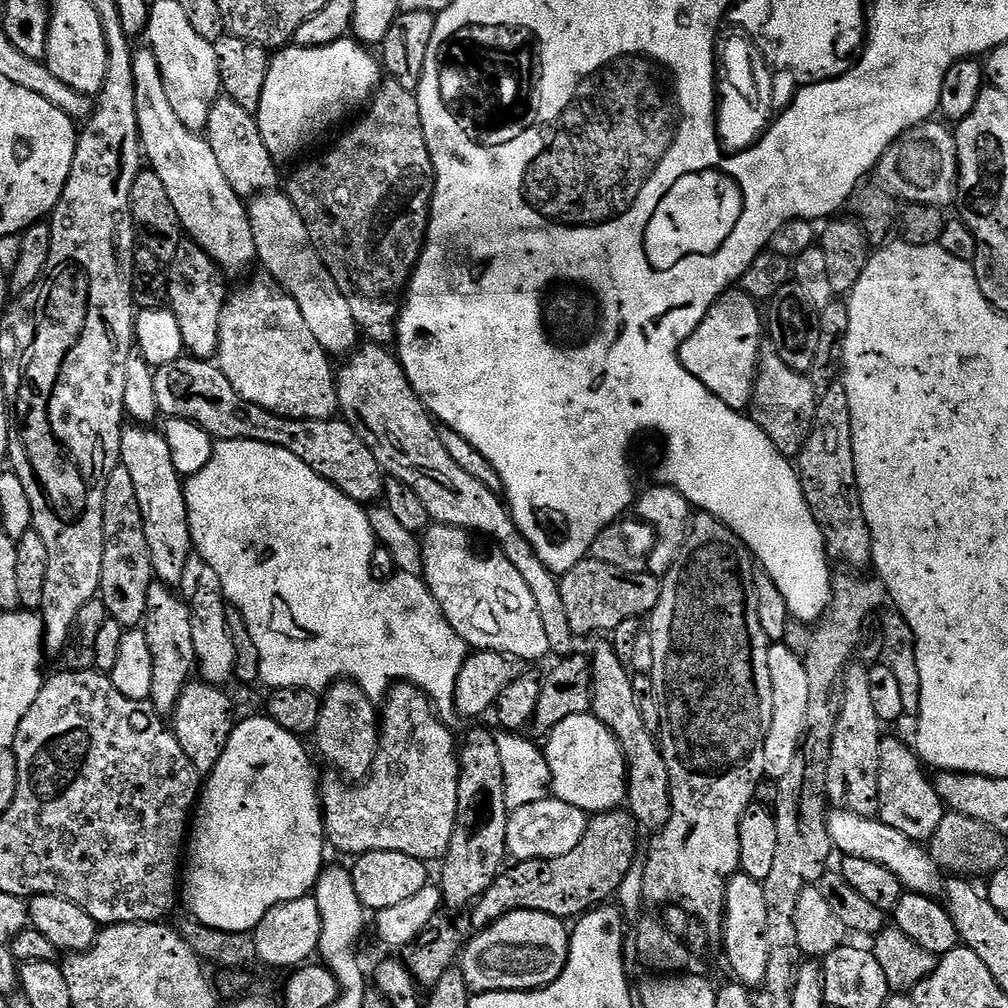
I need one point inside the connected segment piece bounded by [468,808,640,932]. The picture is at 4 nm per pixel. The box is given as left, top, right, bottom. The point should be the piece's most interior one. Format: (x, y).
(566, 887)

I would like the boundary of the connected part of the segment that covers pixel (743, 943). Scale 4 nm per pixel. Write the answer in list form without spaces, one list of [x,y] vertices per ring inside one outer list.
[[[743,874],[733,876],[724,903],[724,956],[737,981],[749,990],[759,989],[770,963],[770,945],[766,942],[766,894],[761,881]]]

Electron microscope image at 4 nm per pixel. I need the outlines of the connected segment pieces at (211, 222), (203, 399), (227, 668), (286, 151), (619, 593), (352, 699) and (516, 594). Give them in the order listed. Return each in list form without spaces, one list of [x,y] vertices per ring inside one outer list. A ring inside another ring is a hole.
[[[147,46],[137,47],[133,51],[132,57],[134,58],[134,106],[138,114],[138,126],[140,127],[140,143],[142,145],[143,155],[150,163],[151,171],[158,174],[158,178],[162,178],[162,186],[166,186],[166,194],[170,194],[170,202],[174,202],[174,210],[178,210],[178,218],[183,231],[196,243],[202,246],[202,250],[206,250],[206,254],[210,254],[210,258],[214,263],[219,264],[225,273],[240,272],[243,268],[248,268],[251,264],[257,263],[256,247],[254,246],[254,230],[252,229],[252,220],[248,217],[248,209],[245,201],[235,193],[231,188],[230,182],[226,180],[226,176],[222,174],[222,169],[218,166],[218,161],[214,158],[214,152],[209,146],[207,139],[201,133],[191,132],[186,126],[182,126],[182,121],[178,119],[178,114],[174,114],[173,108],[170,107],[170,98],[166,98],[166,86],[162,82],[162,74],[158,66],[158,58],[153,54],[151,48]]]
[[[188,354],[155,369],[154,395],[158,397],[161,417],[185,419],[197,424],[213,441],[249,440],[282,446],[282,450],[290,450],[290,454],[302,458],[314,474],[326,478],[326,482],[347,494],[349,500],[368,506],[383,497],[385,473],[374,454],[370,454],[366,442],[362,442],[342,418],[295,420],[274,414],[262,406],[254,406],[254,402],[240,399],[238,390],[230,386],[230,378],[222,374],[219,366]]]
[[[193,554],[188,557],[186,568],[182,570],[182,582],[178,586],[178,592],[184,603],[188,605],[190,630],[192,631],[192,641],[194,642],[198,676],[200,672],[199,679],[206,684],[227,685],[227,680],[231,681],[236,674],[234,670],[234,638],[230,638],[230,630],[226,622],[226,610],[229,605],[224,599],[223,592],[220,591],[218,574],[214,574],[214,570],[210,570],[210,566],[202,557]]]
[[[345,38],[321,48],[285,46],[271,57],[262,102],[254,115],[275,161],[294,159],[323,132],[371,101],[382,83],[382,64],[368,52],[365,45]]]
[[[586,558],[574,566],[574,570],[559,577],[562,607],[566,610],[566,619],[570,630],[577,637],[588,636],[591,632],[611,634],[615,628],[627,619],[647,617],[658,606],[660,580],[651,572],[627,572],[618,570],[606,562]]]
[[[337,680],[323,693],[320,717],[314,733],[314,741],[320,752],[352,782],[360,782],[372,770],[376,749],[380,747],[378,708],[366,693],[350,680]]]
[[[449,524],[429,527],[422,536],[422,579],[450,626],[458,629],[472,650],[502,652],[525,662],[547,657],[542,614],[538,614],[538,602],[534,602],[534,594],[530,594],[522,574],[512,571],[508,559],[499,554],[483,560],[468,540],[469,533]]]

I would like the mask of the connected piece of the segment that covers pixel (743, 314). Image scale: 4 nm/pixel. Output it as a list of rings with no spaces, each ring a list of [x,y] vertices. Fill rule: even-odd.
[[[729,290],[718,297],[714,306],[710,306],[706,318],[698,322],[698,330],[694,330],[694,334],[682,342],[680,361],[684,369],[694,374],[694,378],[698,378],[706,390],[710,390],[710,394],[726,402],[726,406],[736,412],[744,412],[749,407],[755,388],[757,364],[765,334],[761,305],[743,290]]]

